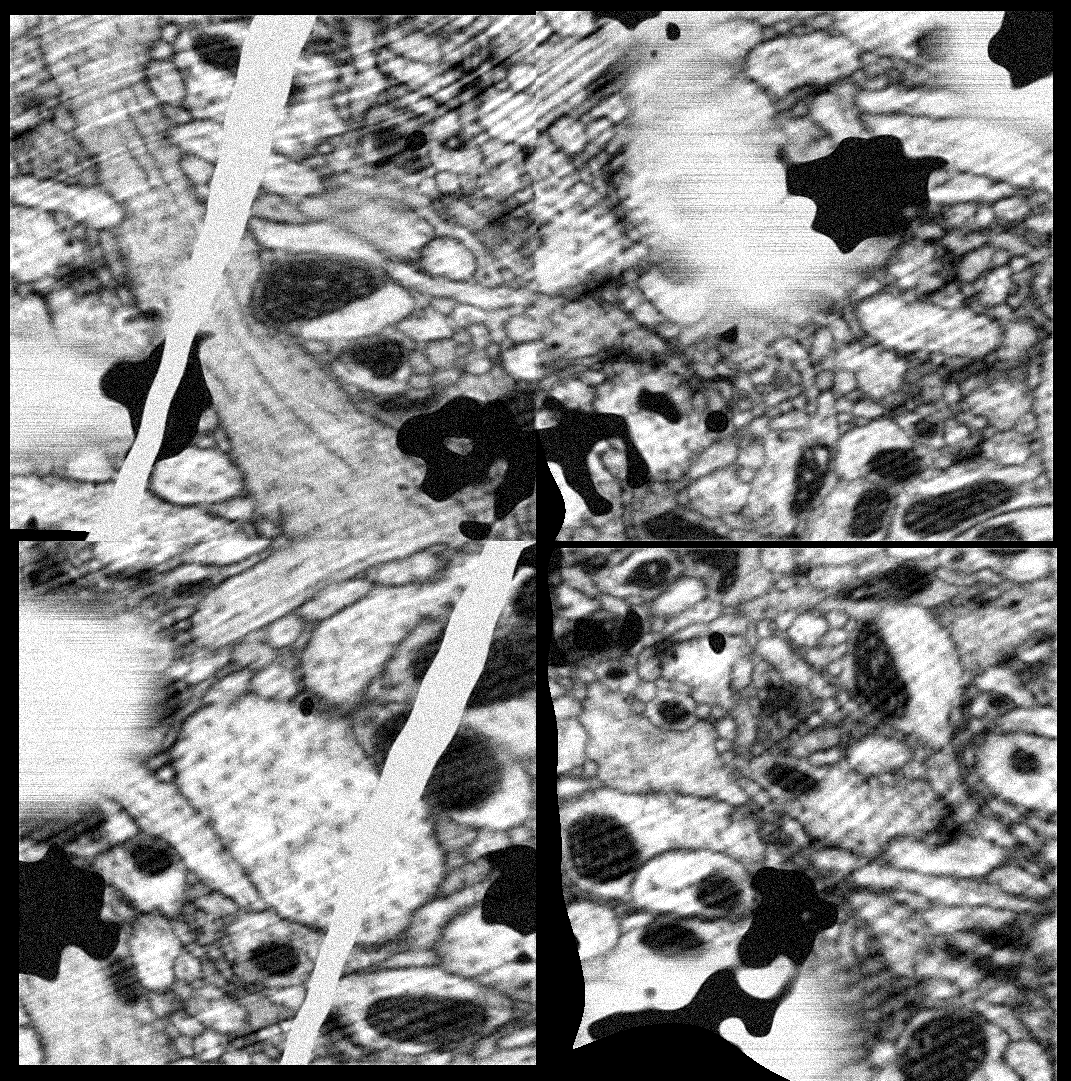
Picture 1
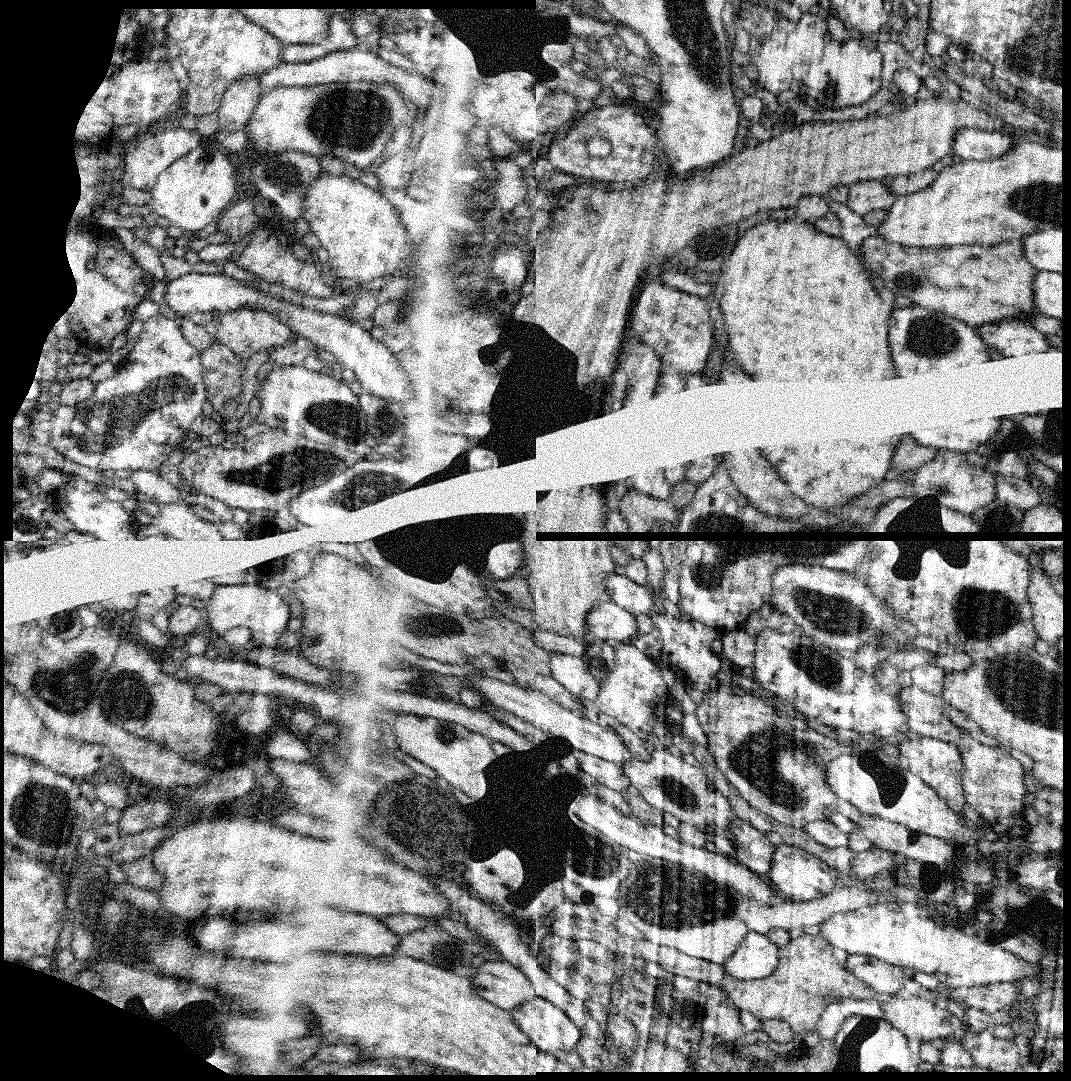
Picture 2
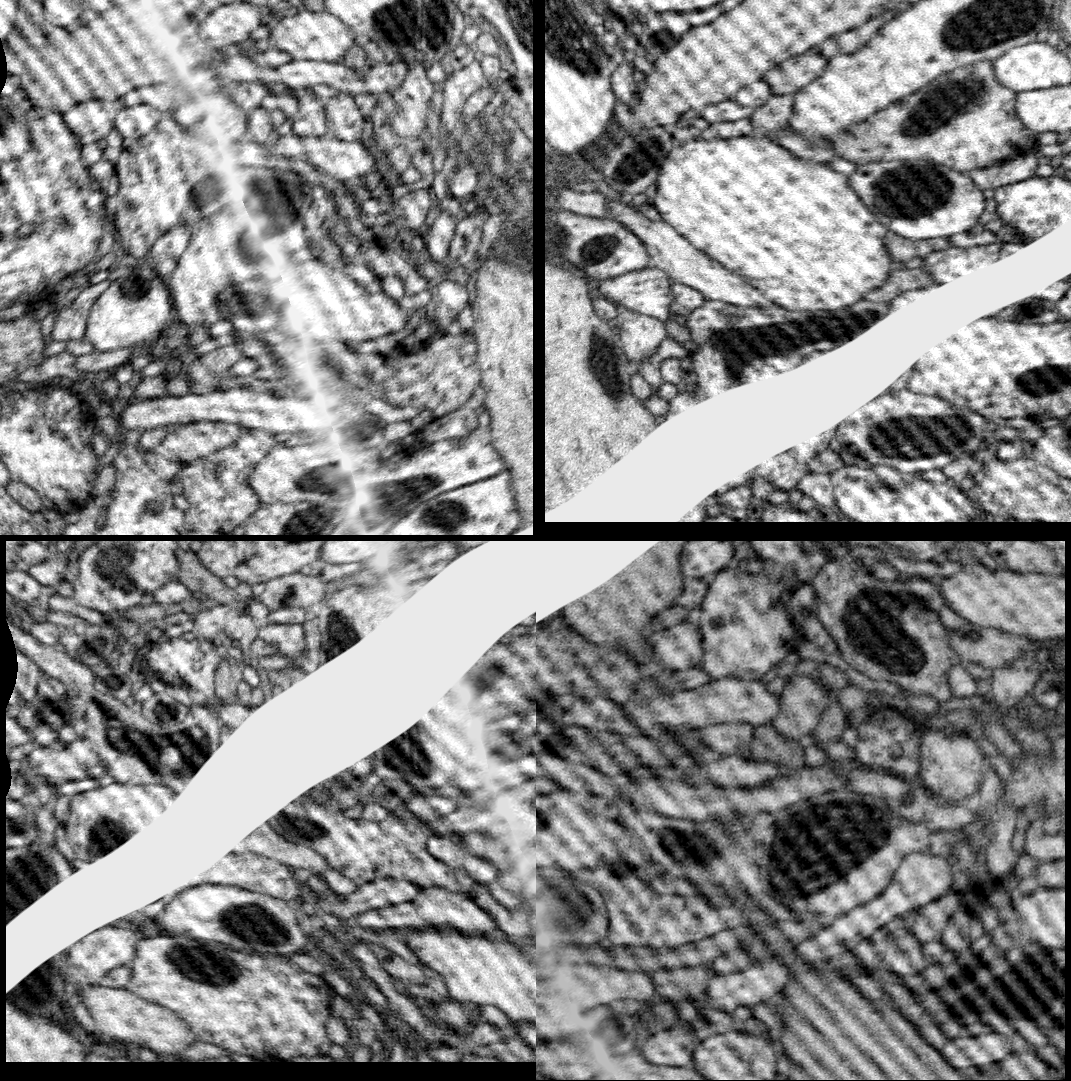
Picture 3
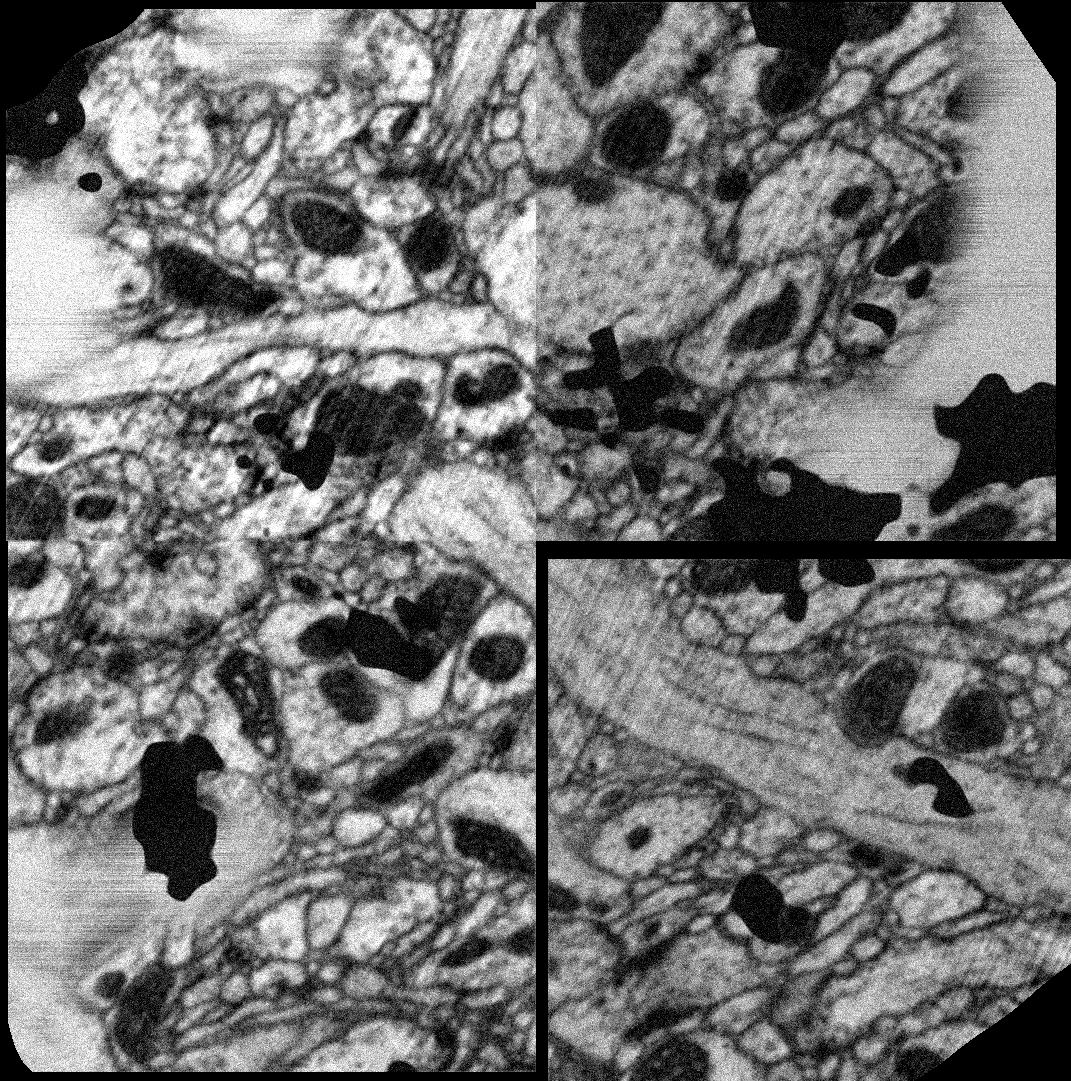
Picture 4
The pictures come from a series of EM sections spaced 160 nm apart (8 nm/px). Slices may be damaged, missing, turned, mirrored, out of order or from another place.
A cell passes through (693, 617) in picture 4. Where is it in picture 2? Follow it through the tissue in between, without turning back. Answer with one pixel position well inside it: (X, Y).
(574, 675)

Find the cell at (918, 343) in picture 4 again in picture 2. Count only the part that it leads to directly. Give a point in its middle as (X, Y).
(937, 763)

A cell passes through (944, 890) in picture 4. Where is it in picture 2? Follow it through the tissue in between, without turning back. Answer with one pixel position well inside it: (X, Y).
(539, 1023)

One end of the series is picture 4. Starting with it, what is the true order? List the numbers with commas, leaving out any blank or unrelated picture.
4, 1, 3, 2

